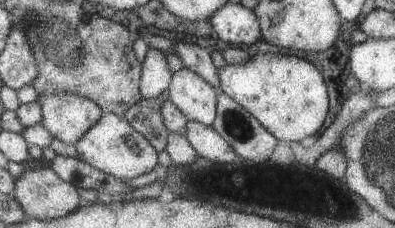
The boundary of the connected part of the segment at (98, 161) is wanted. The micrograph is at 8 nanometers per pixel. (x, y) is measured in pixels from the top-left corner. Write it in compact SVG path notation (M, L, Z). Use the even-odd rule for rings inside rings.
M102 113L84 136L73 143L73 147L79 161L121 181L158 169L157 154L153 147L142 135L127 125L124 118L117 117L114 113Z

